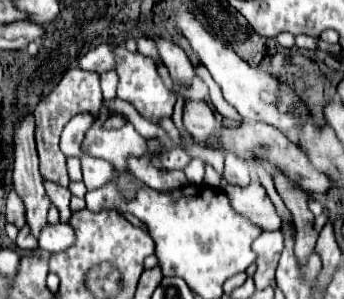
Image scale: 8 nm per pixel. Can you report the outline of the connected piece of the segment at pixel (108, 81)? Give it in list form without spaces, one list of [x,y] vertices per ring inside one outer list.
[[[115,71],[101,73],[101,89],[103,89],[103,97],[107,101],[111,101],[115,97],[115,89],[117,89],[117,73]]]

